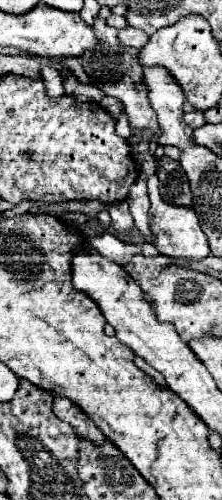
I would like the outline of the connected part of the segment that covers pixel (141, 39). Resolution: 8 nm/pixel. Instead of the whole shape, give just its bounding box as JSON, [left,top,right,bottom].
[118,26,148,50]

